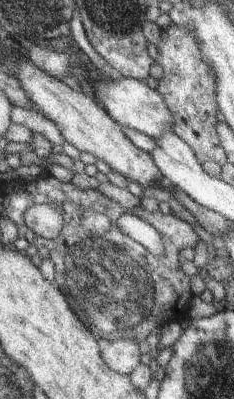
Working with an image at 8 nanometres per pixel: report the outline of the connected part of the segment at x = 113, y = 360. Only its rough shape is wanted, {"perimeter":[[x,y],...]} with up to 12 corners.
{"perimeter":[[109,341],[101,357],[127,376],[141,364],[137,341]]}

